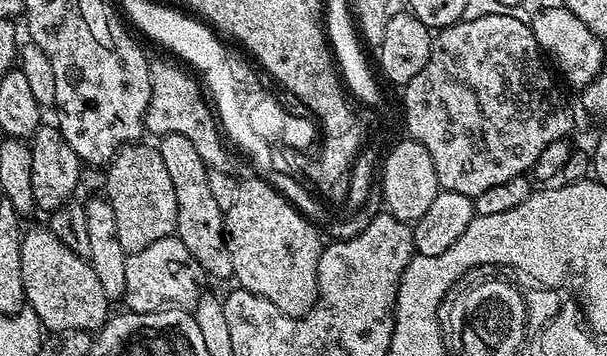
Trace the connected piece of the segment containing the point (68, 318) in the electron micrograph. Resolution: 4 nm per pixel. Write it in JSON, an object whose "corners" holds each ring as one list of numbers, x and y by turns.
{"corners":[[27,228,23,232,20,271,26,292,25,304,37,315,43,330,50,332,51,329,61,335,76,332,93,334,111,316,112,301,106,297,89,260,77,257,50,233,49,228]]}

